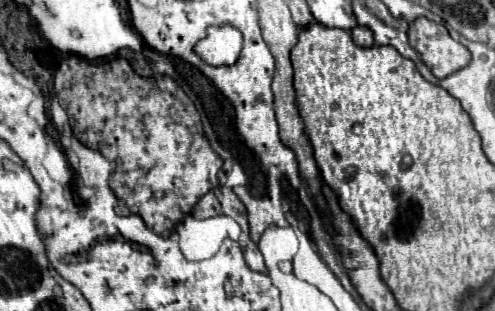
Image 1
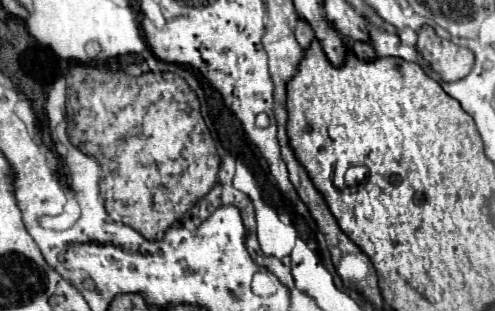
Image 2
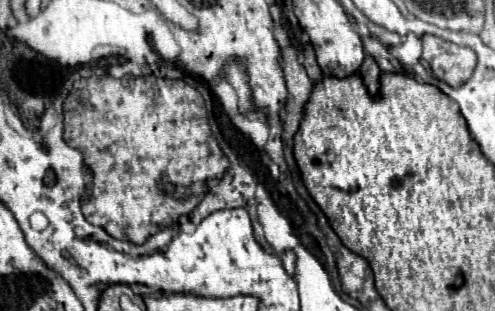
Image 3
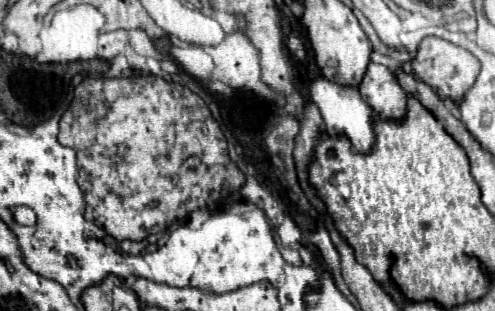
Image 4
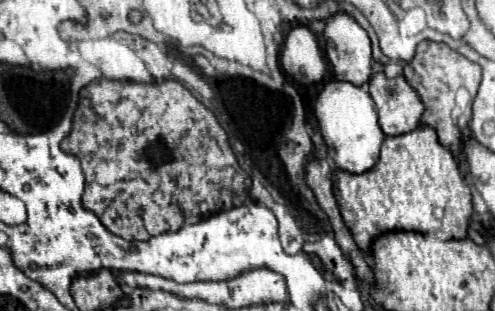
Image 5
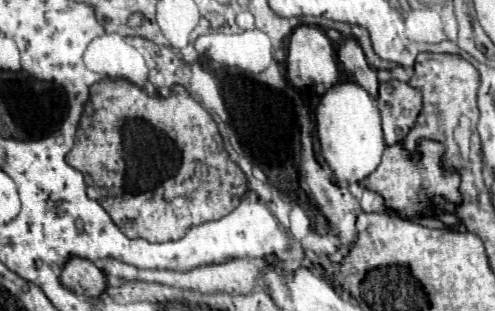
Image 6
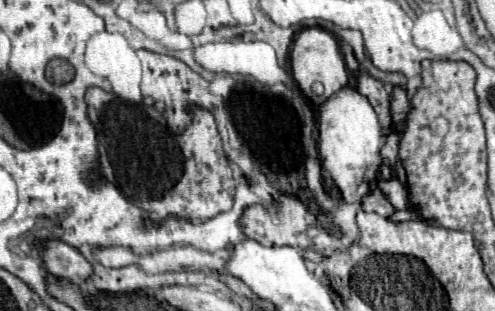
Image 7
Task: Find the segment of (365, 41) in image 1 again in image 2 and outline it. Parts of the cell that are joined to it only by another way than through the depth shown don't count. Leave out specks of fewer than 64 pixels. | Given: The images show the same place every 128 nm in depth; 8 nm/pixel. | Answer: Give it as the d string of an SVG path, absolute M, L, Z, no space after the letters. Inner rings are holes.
M352 42L352 52L356 54L358 60L364 60L364 62L376 60L376 52L374 52L372 44L356 44L356 42Z

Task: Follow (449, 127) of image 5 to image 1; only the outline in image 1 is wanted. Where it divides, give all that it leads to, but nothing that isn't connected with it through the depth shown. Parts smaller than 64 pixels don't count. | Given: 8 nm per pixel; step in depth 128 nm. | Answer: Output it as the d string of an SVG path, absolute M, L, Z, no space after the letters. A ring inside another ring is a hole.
M416 18L408 30L410 46L422 56L436 78L446 78L470 62L470 50L454 42L442 24L428 18Z

